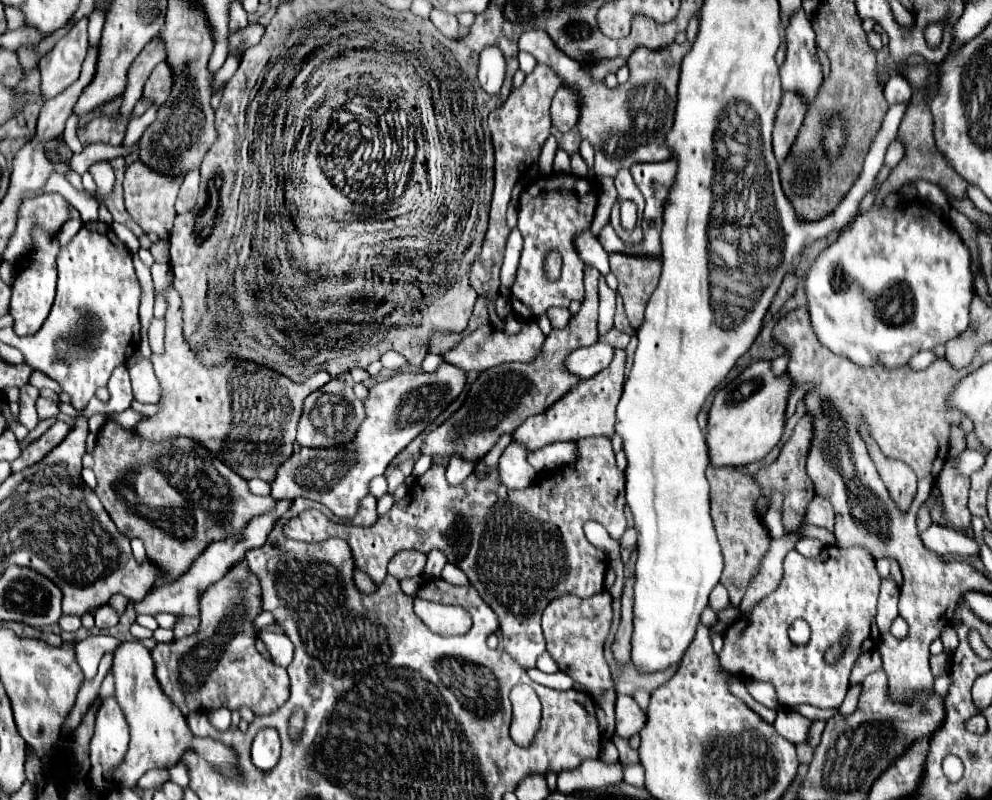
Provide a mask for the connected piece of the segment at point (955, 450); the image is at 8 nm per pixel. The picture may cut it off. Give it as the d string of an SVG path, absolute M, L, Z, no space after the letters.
M954 426L954 430L950 432L950 450L948 450L950 456L948 458L954 458L964 450L966 450L966 434L964 434L962 428Z

